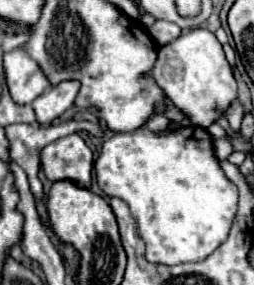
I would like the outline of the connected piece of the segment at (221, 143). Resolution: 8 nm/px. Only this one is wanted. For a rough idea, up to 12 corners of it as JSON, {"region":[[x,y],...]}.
{"region":[[227,137],[215,140],[214,154],[219,160],[233,153]]}

